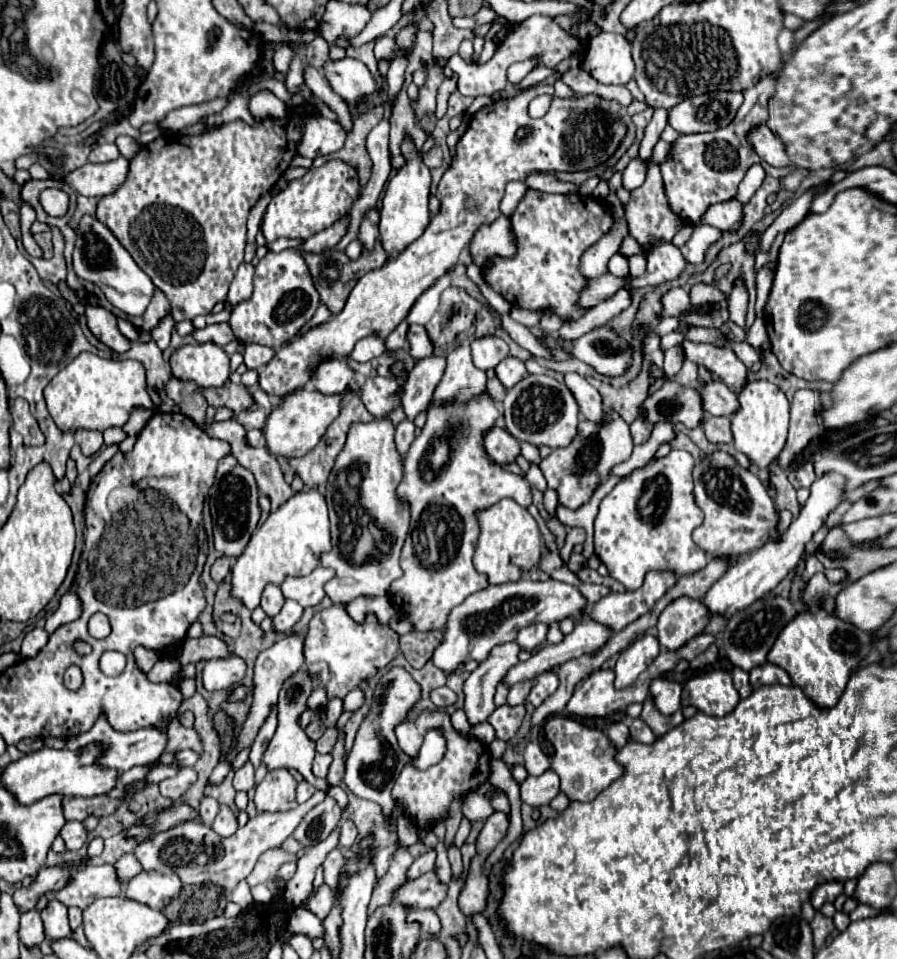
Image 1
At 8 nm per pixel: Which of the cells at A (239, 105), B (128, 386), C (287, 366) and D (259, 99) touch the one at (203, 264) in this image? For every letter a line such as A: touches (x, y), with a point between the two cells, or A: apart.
A: touches (242, 121)
B: apart
C: apart
D: touches (274, 118)

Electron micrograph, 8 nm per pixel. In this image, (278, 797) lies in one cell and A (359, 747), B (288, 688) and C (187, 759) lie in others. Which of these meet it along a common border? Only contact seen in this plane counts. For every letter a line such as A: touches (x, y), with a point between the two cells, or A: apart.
A: apart
B: touches (277, 769)
C: apart

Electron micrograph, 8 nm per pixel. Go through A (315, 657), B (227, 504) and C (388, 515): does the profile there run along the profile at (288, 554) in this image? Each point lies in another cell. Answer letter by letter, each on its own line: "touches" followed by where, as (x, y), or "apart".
A: apart
B: touches (247, 543)
C: touches (330, 527)

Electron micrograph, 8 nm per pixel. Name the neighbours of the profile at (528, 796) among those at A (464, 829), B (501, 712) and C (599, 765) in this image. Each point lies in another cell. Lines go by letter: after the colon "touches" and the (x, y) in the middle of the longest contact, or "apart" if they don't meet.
A: apart
B: apart
C: touches (557, 776)

